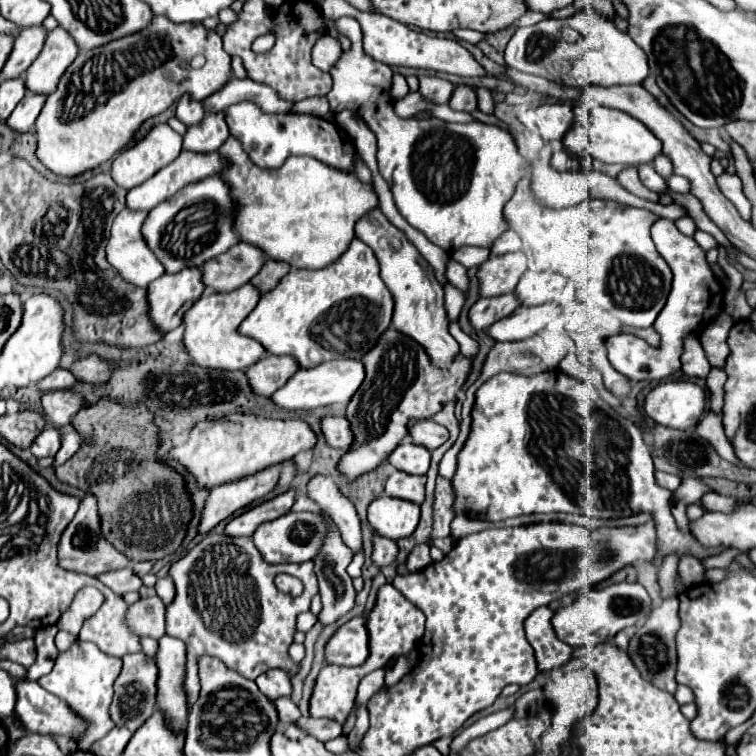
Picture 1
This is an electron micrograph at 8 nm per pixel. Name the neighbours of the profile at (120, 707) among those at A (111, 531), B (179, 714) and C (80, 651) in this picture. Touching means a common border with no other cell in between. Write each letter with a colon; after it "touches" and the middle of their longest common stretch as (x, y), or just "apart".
A: apart
B: touches (156, 682)
C: touches (113, 693)

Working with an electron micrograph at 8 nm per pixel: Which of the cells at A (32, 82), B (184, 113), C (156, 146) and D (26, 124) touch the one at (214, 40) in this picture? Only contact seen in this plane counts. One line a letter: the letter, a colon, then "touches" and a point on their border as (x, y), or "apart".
A: touches (63, 74)
B: touches (189, 96)
C: touches (122, 149)
D: touches (40, 112)

